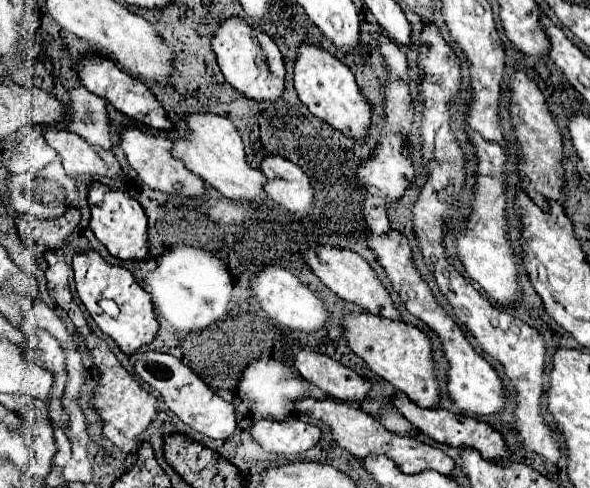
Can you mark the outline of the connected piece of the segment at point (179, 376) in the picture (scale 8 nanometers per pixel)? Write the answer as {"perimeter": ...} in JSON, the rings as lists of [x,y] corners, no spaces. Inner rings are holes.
{"perimeter":[[[143,353],[137,357],[135,361],[135,371],[137,375],[151,385],[153,389],[157,389],[165,401],[165,405],[189,427],[193,427],[195,431],[203,433],[205,437],[211,439],[227,439],[235,433],[237,429],[237,419],[235,419],[235,407],[233,403],[221,399],[217,393],[211,391],[211,387],[201,381],[187,365],[183,365],[179,359],[175,359],[173,355],[167,353]]]}

